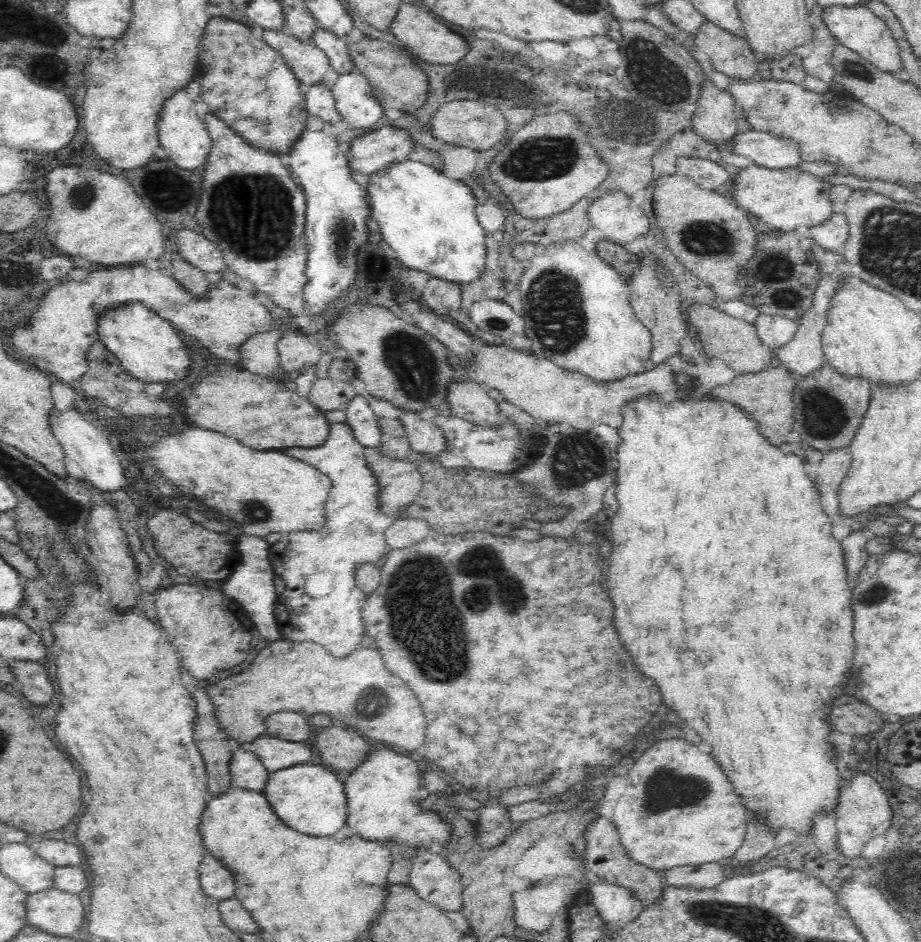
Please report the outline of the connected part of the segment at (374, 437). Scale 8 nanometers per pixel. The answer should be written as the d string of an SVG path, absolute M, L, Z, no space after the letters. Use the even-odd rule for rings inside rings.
M358 395L347 407L346 426L352 429L354 439L363 447L377 448L380 446L381 436L377 416L365 396Z

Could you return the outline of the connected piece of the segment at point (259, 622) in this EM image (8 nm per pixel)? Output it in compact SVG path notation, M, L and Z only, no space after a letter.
M238 535L237 536L237 551L242 556L242 562L234 572L225 579L223 584L223 593L230 598L235 599L241 604L241 607L248 614L248 618L255 624L255 630L260 632L264 638L270 641L281 638L278 623L273 616L273 608L278 600L278 594L274 590L274 574L272 565L268 560L268 548L271 544L264 541L264 538L254 535Z

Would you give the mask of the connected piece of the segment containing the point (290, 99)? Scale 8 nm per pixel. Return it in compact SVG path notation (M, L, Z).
M225 12L222 16L212 17L208 20L206 28L204 29L204 35L201 37L201 42L199 45L199 68L197 79L202 86L202 96L203 101L208 105L209 112L219 116L234 132L237 132L240 137L244 138L248 144L254 145L256 148L267 149L272 153L282 154L282 152L289 152L292 148L293 142L296 142L297 138L304 128L306 128L306 103L304 100L304 95L300 92L299 82L296 75L290 70L290 67L284 62L284 57L282 53L274 50L266 41L259 40L254 37L250 28L242 22L234 21L230 18L230 13Z

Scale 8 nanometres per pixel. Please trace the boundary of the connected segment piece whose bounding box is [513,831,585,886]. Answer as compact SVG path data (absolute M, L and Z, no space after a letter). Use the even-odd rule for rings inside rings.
M555 831L532 844L518 858L513 870L516 876L532 884L550 884L552 878L568 877L585 866L584 858L576 859L572 844L566 844L561 832Z

